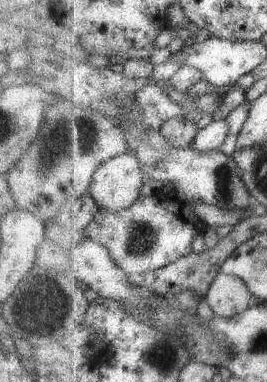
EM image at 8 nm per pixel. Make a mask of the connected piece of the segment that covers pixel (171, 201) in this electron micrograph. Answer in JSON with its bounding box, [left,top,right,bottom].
[82,193,205,276]

